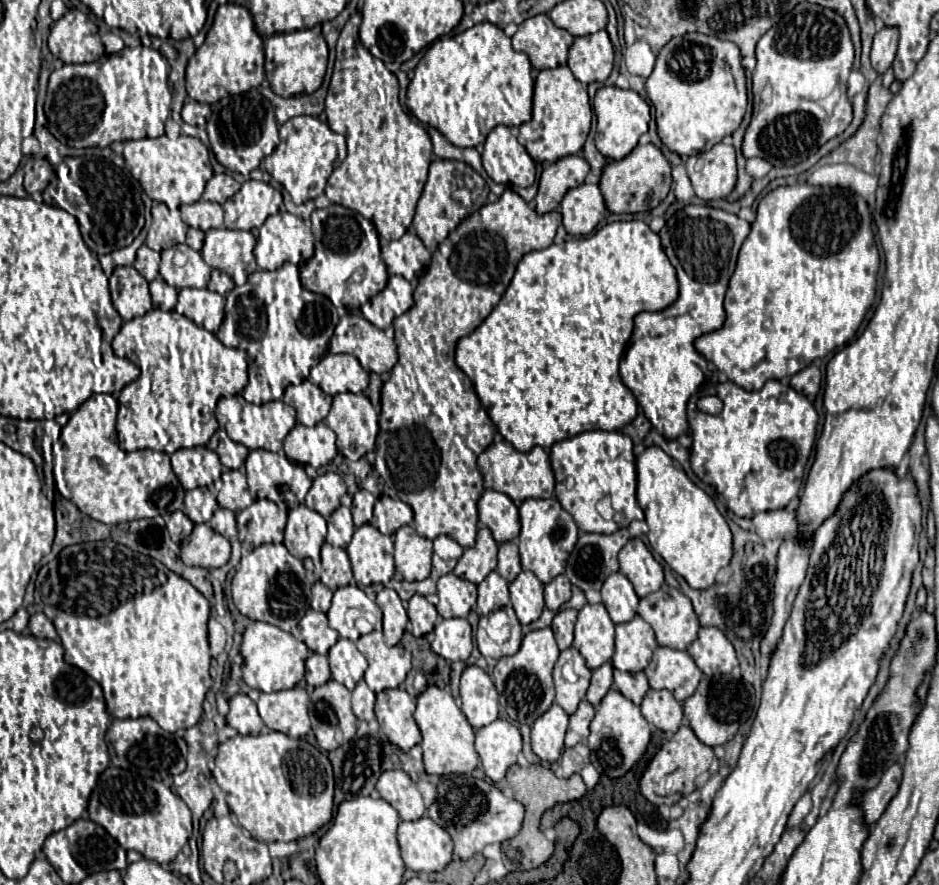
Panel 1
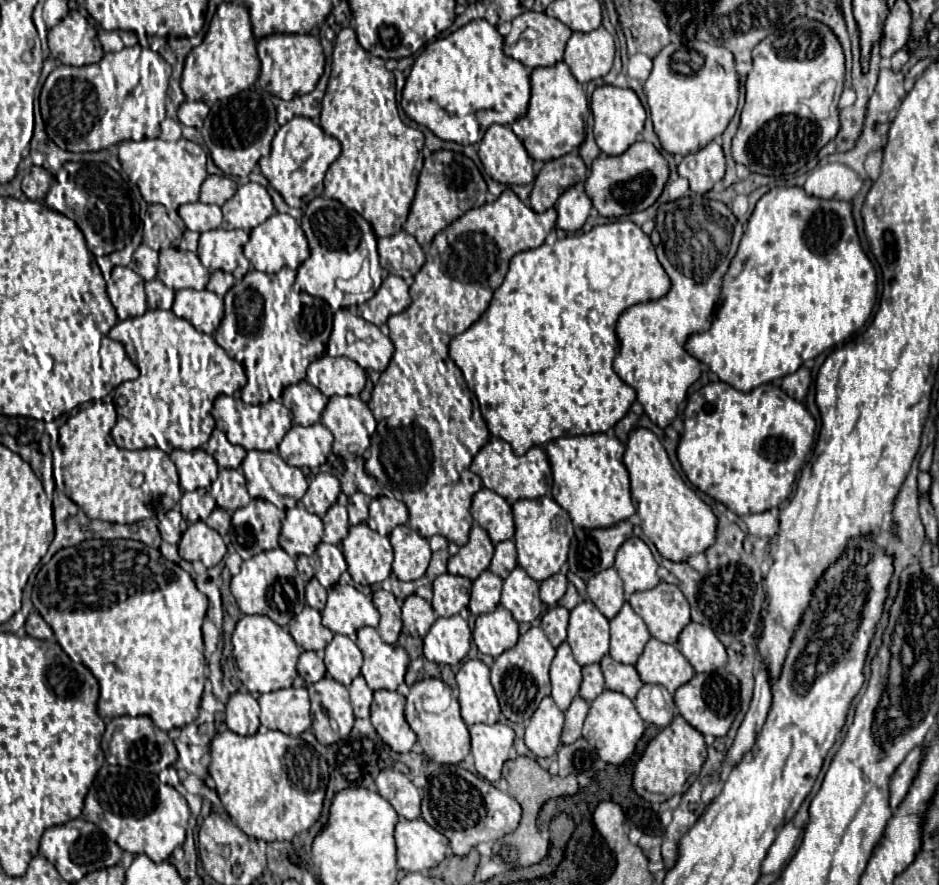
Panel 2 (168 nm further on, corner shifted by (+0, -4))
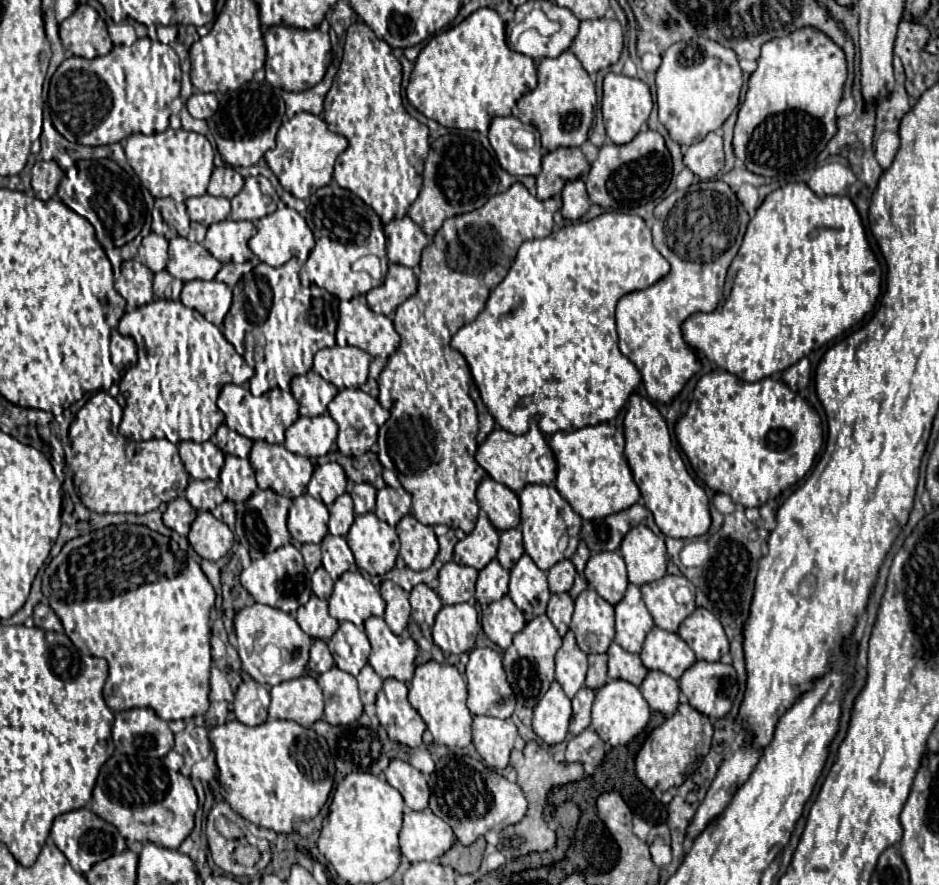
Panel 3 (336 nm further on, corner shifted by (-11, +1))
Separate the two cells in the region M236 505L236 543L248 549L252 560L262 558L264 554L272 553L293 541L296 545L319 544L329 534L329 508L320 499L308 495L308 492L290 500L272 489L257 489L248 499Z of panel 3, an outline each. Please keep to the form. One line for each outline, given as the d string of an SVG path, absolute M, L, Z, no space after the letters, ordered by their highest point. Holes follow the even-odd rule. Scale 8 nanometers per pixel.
M257 489L245 499L244 502L236 504L236 543L240 547L248 549L252 560L262 558L264 554L272 553L283 545L293 543L287 529L287 520L292 501L289 497L283 497L272 491L272 489Z
M308 492L293 498L290 506L287 529L296 545L319 544L329 534L329 508L314 499Z

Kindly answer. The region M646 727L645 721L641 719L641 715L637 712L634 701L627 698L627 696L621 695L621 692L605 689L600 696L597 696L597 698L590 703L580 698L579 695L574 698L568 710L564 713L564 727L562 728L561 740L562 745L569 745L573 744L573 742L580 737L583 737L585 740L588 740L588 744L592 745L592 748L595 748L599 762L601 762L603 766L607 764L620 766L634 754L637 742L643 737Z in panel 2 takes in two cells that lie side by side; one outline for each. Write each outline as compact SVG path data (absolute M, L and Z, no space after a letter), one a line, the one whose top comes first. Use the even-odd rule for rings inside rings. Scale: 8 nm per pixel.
M605 689L600 696L590 702L589 714L583 725L582 737L595 748L599 762L603 766L624 764L635 752L637 742L643 737L646 723L637 712L634 701L621 695L621 692Z
M576 696L568 710L564 713L564 727L562 728L562 745L573 744L582 737L582 729L589 714L590 703Z

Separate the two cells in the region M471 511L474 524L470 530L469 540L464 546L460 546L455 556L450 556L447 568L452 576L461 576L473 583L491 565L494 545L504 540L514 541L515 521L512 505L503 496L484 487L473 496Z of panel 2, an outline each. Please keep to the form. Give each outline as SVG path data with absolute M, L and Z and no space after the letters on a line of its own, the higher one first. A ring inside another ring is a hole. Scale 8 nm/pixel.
M482 487L472 499L472 518L474 523L479 524L489 534L489 539L493 545L504 540L514 541L515 521L513 517L512 505L499 494Z
M472 524L469 540L460 546L455 556L450 556L447 564L448 573L452 576L461 576L467 580L477 580L482 572L491 565L494 545L489 534L479 524Z

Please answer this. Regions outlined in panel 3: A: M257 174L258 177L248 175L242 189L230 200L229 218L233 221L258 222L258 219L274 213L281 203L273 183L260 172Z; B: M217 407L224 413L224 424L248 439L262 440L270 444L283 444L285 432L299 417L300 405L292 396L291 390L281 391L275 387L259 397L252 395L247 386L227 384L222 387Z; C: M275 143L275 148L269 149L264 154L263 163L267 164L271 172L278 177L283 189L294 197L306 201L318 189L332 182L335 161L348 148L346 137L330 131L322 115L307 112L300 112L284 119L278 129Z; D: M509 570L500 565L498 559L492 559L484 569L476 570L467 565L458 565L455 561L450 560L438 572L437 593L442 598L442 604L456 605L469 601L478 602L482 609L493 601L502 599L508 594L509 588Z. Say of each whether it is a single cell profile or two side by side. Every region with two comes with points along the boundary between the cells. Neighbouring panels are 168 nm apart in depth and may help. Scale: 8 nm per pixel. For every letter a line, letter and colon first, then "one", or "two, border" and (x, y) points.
A: one
B: one
C: one
D: two, border (478, 570), (474, 586), (474, 599)

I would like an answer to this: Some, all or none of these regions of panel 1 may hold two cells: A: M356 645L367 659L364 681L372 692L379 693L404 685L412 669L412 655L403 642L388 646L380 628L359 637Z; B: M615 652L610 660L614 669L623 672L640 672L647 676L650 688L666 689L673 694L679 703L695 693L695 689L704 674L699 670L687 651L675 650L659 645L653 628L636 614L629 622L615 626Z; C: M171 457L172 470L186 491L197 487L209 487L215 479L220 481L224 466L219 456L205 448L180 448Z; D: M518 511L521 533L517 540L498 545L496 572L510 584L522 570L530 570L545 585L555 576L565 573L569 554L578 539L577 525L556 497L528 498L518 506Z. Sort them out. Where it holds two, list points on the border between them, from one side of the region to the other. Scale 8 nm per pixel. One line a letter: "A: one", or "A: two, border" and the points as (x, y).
A: one
B: two, border (660, 645), (652, 652), (648, 663), (641, 670)
C: two, border (207, 449), (202, 454), (202, 465), (212, 480), (196, 486)
D: two, border (517, 540), (520, 565), (524, 569)

